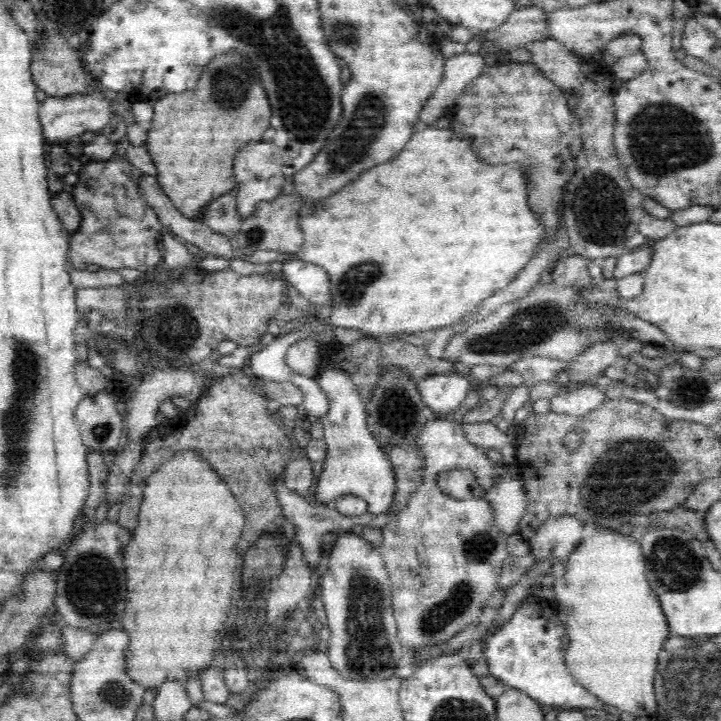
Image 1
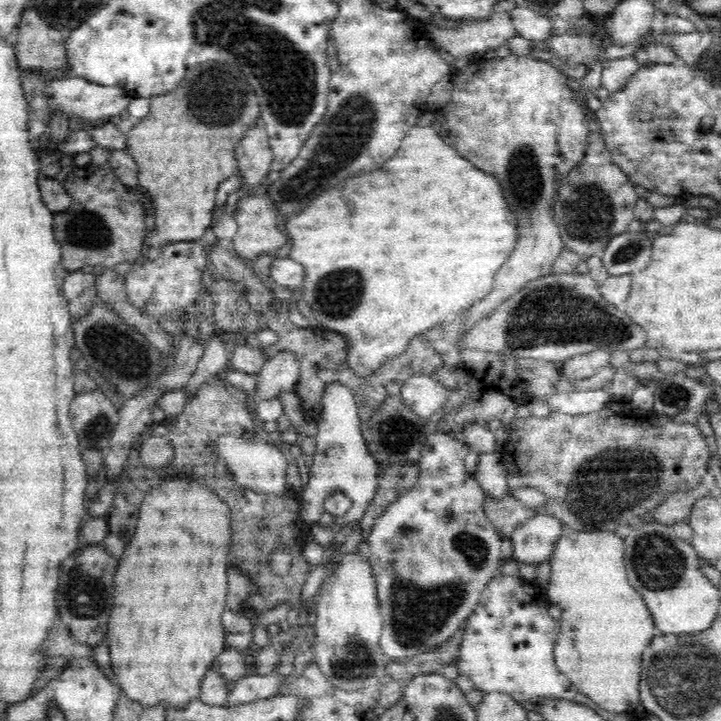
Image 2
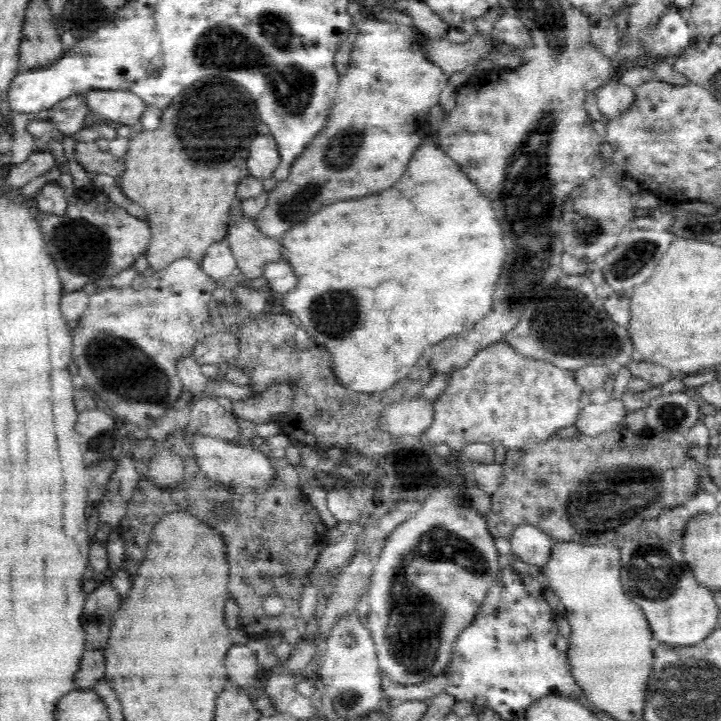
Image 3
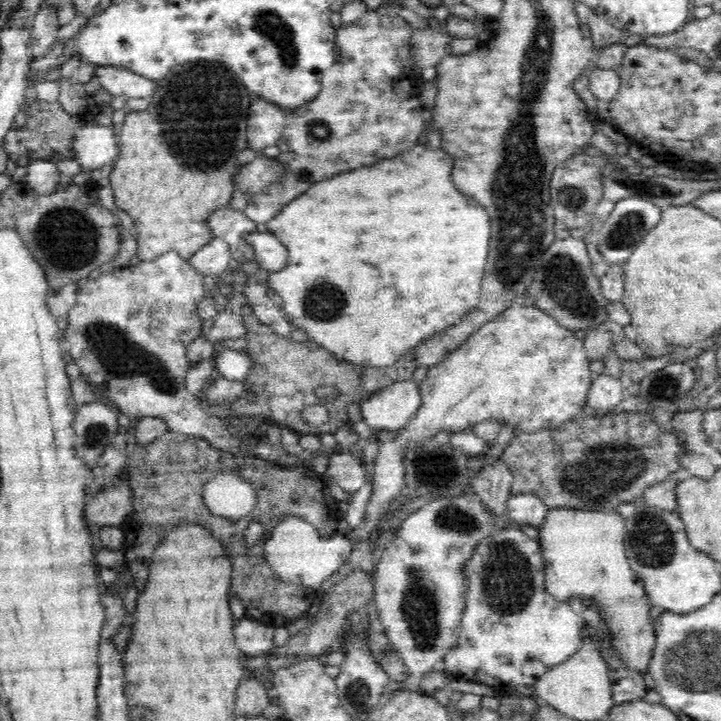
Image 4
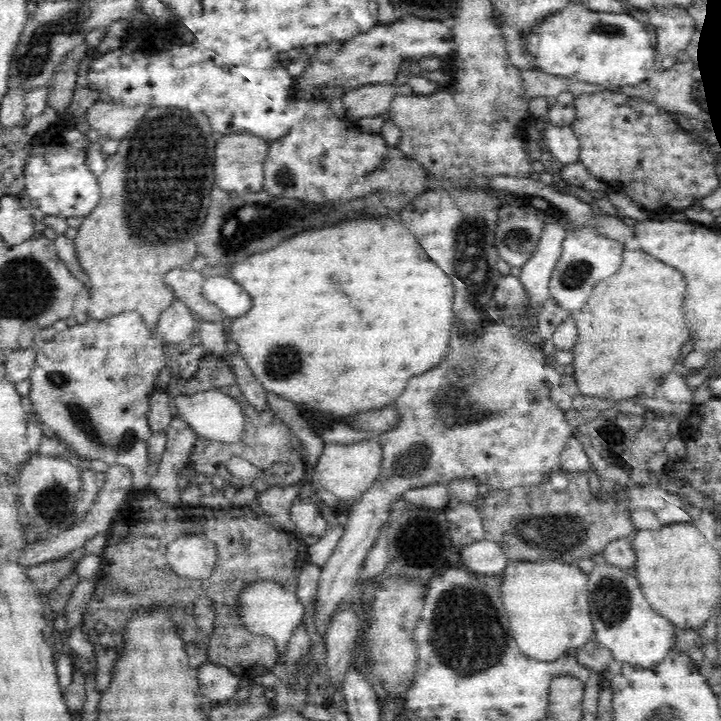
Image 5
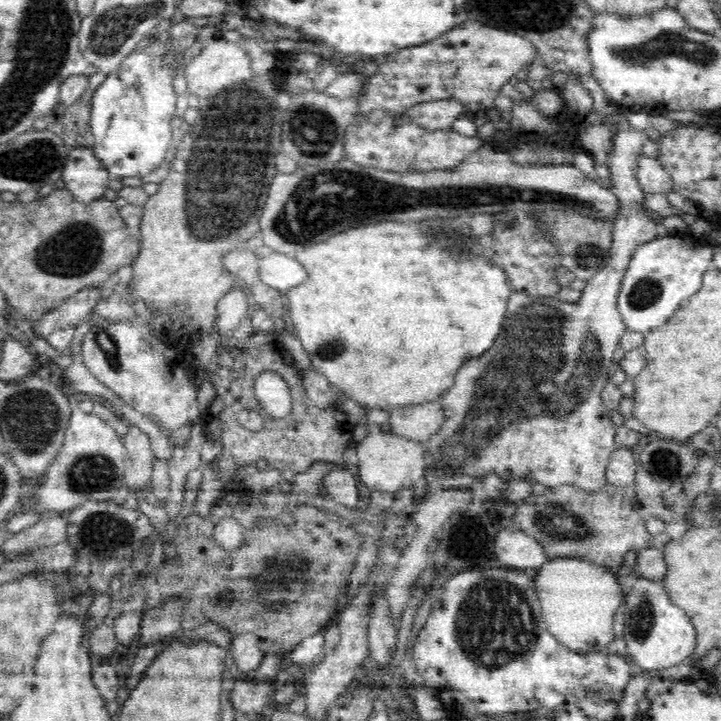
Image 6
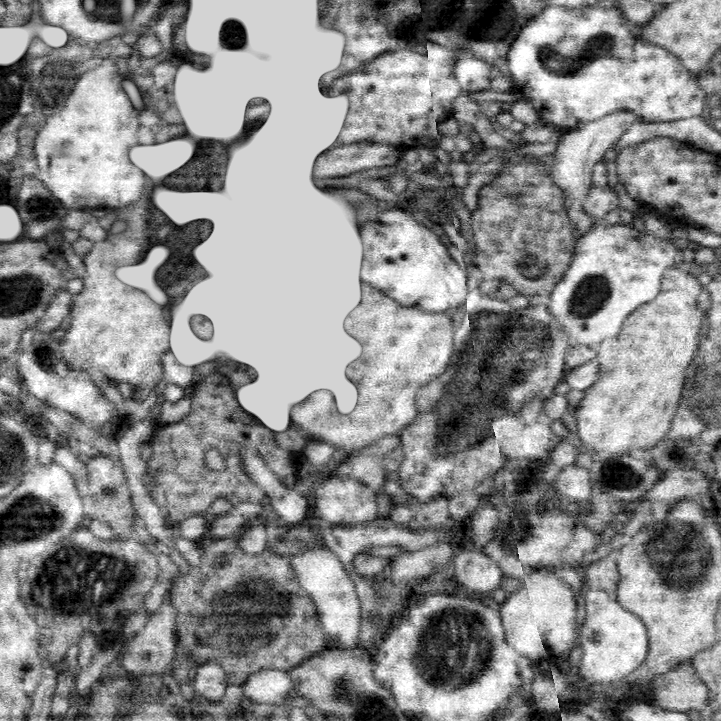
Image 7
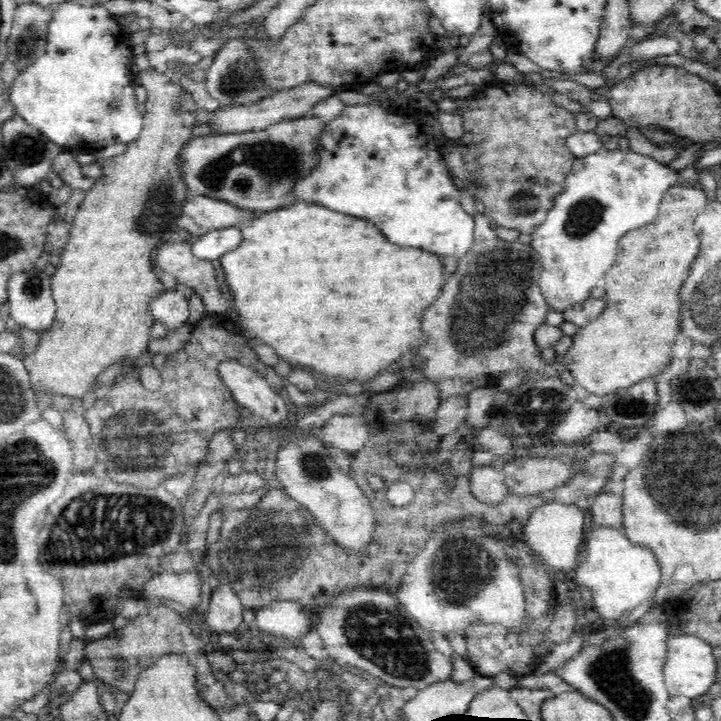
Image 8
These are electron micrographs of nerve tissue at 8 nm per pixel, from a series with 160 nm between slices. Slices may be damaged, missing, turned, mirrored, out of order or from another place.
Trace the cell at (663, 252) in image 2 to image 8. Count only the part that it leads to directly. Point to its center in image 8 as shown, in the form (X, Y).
(633, 340)

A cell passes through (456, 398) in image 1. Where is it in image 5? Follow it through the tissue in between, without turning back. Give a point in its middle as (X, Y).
(346, 470)

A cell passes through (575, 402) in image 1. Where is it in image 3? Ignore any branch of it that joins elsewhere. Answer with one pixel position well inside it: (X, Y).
(593, 419)

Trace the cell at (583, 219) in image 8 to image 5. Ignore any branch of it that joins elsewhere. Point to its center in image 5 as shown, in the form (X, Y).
(587, 258)

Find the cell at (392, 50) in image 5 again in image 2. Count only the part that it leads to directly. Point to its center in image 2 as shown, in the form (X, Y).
(531, 25)

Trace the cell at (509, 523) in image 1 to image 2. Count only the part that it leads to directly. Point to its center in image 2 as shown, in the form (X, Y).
(491, 474)

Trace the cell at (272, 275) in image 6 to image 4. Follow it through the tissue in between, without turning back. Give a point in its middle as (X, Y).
(273, 256)

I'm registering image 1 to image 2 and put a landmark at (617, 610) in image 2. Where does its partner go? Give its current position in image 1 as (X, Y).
(624, 617)

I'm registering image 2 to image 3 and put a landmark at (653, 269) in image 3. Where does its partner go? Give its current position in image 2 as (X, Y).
(647, 262)

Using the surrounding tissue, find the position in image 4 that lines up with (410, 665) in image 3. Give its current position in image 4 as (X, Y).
(424, 636)

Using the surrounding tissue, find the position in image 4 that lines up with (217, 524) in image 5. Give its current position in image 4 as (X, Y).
(248, 478)

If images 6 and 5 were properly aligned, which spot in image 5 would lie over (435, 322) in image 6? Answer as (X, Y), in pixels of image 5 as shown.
(374, 338)

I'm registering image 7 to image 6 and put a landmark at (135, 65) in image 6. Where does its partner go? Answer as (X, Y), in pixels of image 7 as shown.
(85, 100)

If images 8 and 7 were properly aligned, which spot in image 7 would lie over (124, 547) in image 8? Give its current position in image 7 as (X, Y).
(108, 609)

